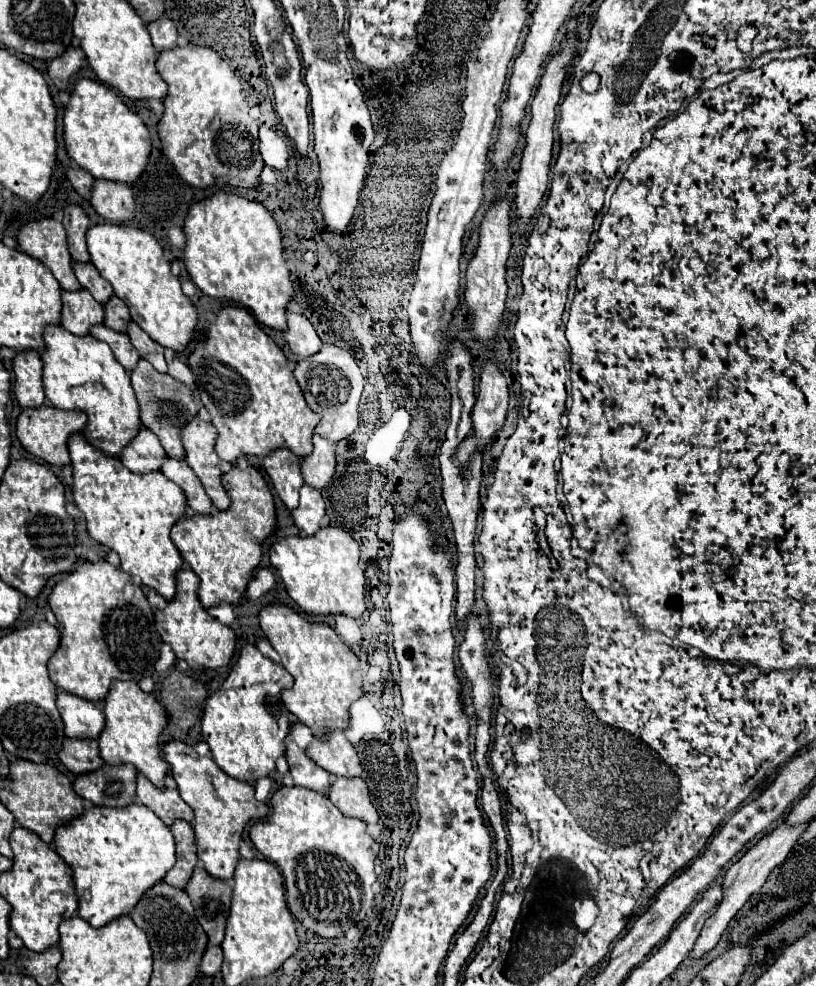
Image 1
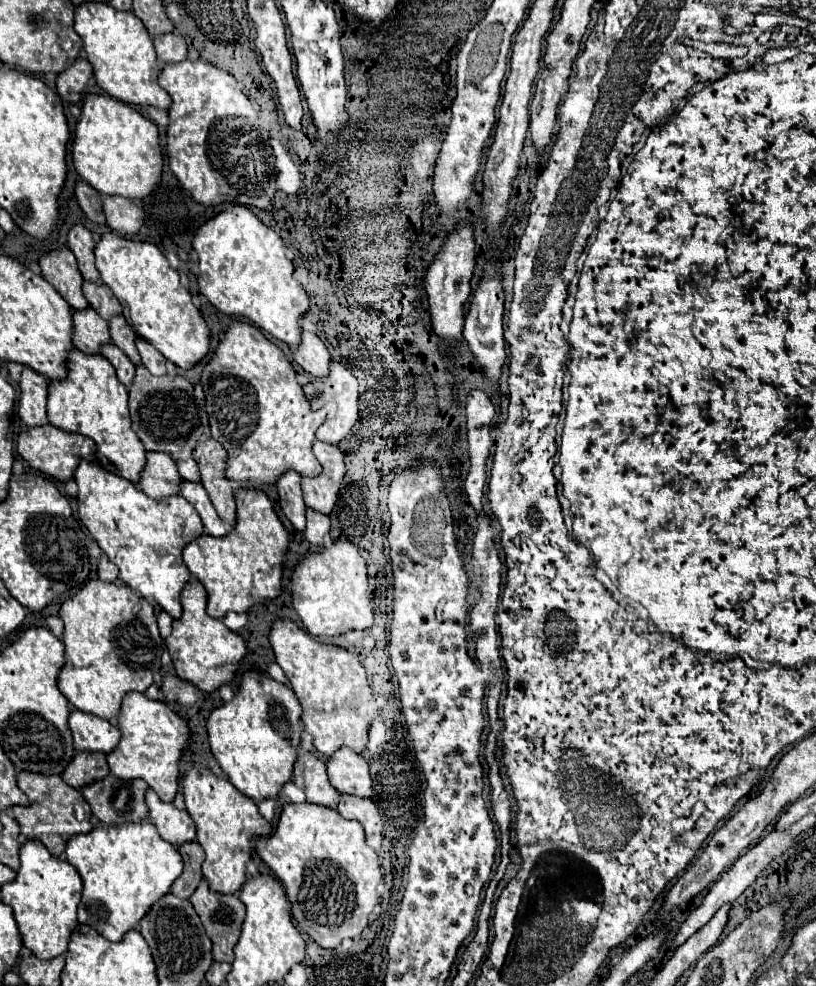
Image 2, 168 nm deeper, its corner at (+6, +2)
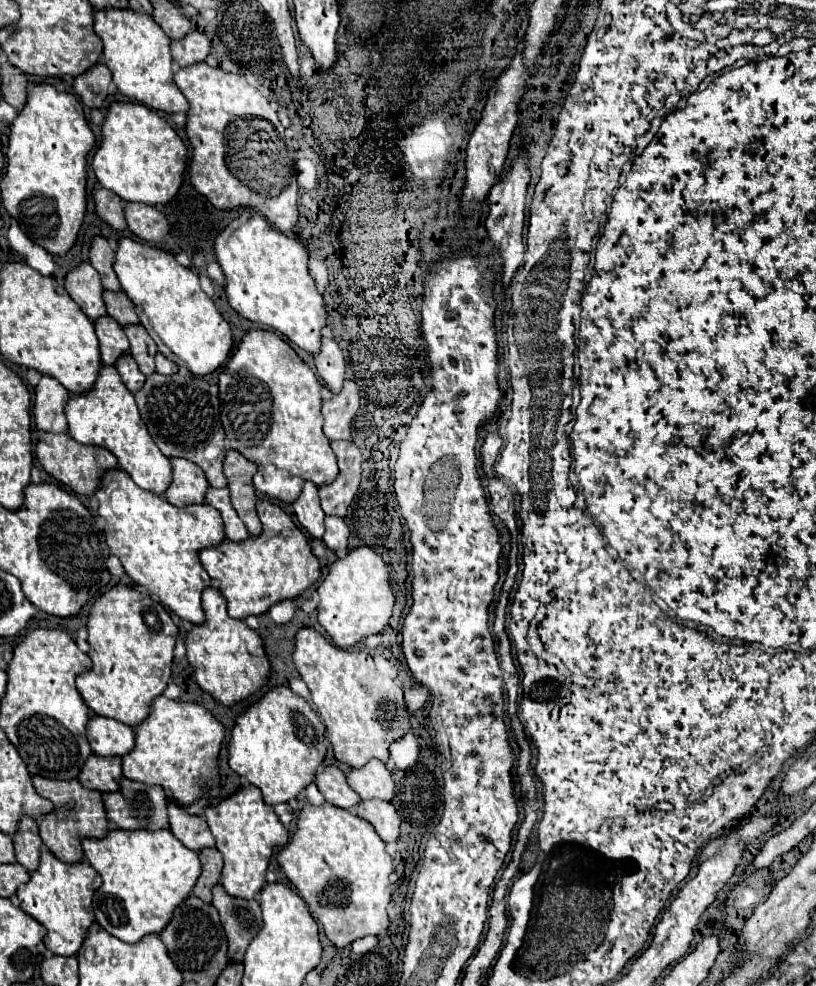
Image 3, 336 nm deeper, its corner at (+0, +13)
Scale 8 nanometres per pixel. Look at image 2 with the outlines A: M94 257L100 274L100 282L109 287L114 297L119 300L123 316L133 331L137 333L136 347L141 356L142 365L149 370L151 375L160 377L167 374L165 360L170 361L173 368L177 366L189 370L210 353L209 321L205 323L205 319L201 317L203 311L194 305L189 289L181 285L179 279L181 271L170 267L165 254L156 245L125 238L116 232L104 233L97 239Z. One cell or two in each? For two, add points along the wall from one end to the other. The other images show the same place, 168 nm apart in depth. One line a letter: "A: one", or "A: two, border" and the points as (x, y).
A: two, border (138, 337), (144, 338), (165, 359)

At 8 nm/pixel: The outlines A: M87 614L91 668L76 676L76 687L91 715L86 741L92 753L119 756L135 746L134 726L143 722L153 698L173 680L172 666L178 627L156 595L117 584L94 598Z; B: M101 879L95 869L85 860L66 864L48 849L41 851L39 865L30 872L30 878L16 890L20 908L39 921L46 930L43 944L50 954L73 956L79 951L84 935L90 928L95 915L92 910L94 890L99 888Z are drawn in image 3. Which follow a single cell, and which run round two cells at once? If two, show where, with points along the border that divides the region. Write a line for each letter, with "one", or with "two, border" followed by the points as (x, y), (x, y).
A: two, border (91, 713), (94, 712), (98, 715), (112, 717), (133, 728)
B: one

